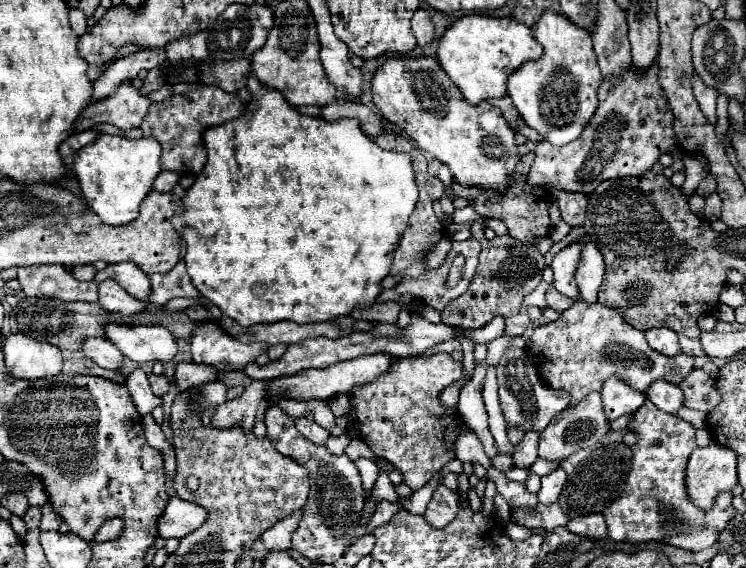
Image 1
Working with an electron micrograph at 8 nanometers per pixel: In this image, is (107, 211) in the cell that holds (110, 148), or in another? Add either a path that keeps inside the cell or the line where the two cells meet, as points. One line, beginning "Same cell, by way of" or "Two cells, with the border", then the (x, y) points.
Same cell, by way of (108, 181)

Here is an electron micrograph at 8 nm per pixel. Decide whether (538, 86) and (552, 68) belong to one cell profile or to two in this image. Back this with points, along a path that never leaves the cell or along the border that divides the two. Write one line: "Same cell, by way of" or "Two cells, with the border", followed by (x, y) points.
Same cell, by way of (542, 76)

